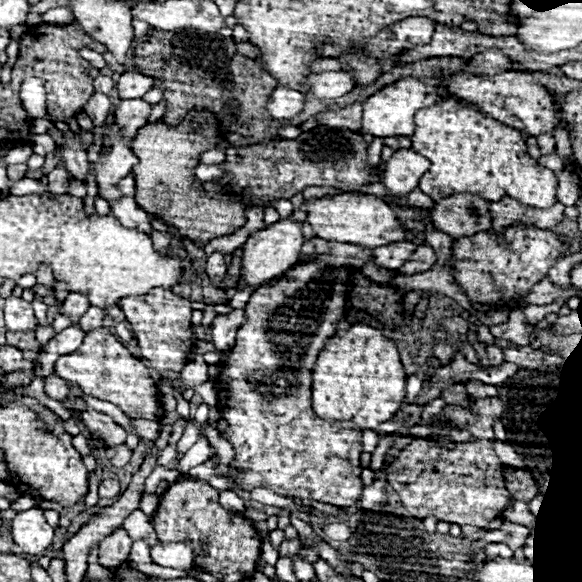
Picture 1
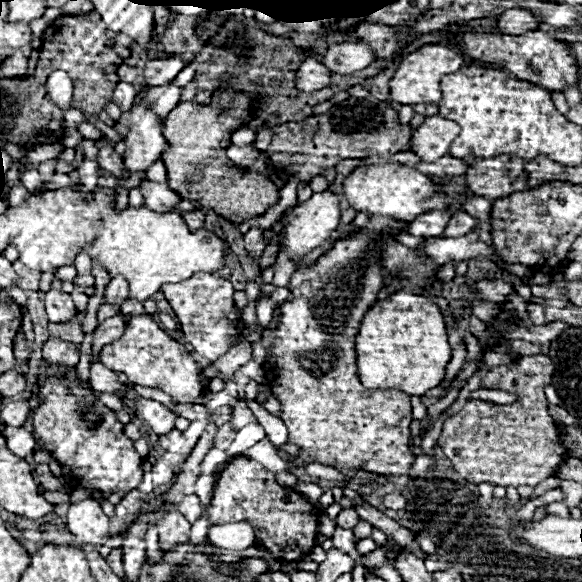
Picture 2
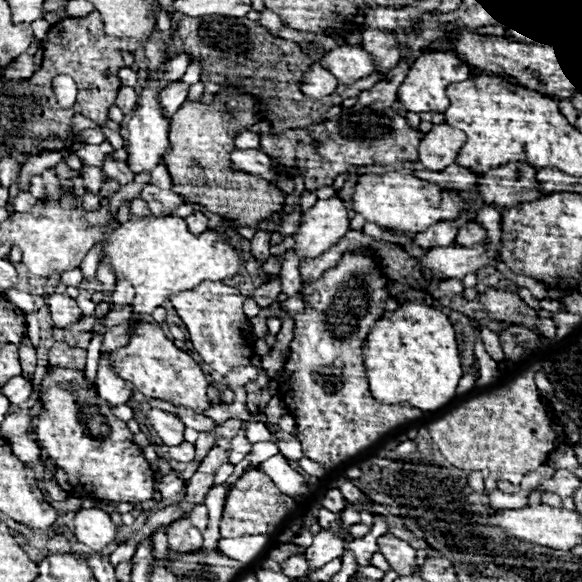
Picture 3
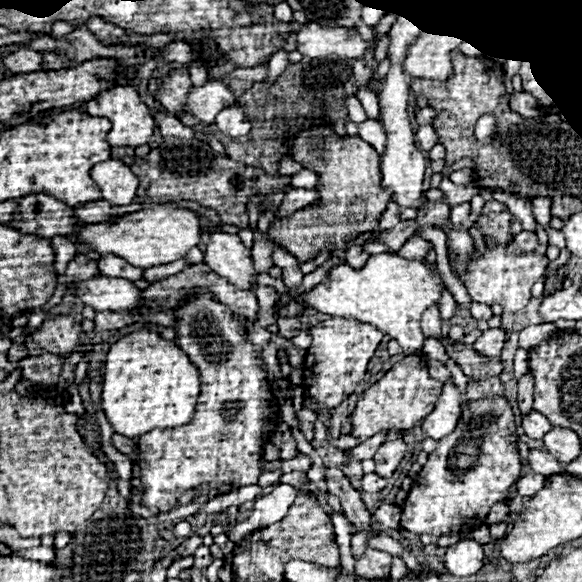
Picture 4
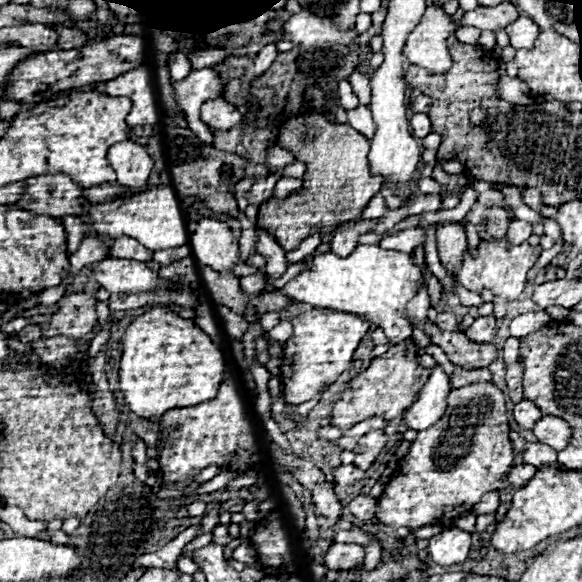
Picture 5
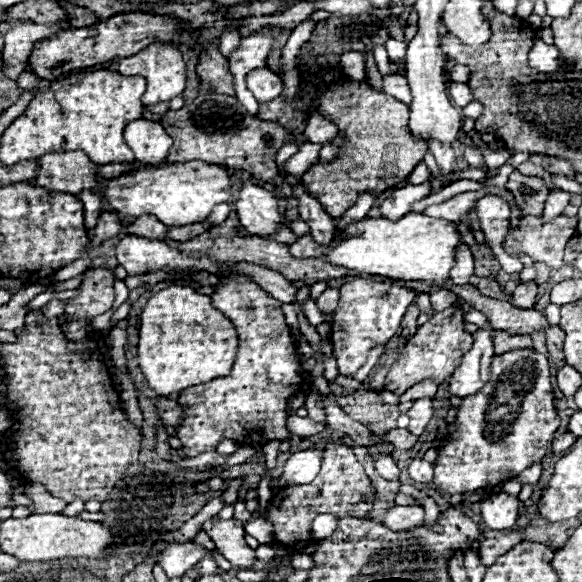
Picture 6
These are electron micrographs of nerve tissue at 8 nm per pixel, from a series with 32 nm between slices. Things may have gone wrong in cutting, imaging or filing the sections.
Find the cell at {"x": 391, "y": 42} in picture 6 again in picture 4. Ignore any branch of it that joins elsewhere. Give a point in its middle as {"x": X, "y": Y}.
{"x": 368, "y": 100}

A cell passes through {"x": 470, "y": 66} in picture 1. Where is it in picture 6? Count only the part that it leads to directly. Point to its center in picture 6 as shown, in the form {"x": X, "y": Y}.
{"x": 45, "y": 12}

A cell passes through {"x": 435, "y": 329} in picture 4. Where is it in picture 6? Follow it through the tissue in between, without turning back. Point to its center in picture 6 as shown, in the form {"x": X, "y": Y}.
{"x": 461, "y": 273}

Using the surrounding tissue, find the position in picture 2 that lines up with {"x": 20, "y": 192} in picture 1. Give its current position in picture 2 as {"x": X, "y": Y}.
{"x": 53, "y": 186}

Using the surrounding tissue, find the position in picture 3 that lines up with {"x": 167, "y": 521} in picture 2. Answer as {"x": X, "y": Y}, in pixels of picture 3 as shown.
{"x": 177, "y": 533}

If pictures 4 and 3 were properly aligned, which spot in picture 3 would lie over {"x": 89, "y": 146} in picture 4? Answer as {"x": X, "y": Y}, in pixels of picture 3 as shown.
{"x": 466, "y": 113}

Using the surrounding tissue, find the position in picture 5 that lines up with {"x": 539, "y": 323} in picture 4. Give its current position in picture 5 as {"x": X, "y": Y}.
{"x": 532, "y": 312}

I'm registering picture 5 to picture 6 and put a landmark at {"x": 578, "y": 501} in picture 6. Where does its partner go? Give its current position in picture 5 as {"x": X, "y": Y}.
{"x": 536, "y": 533}

